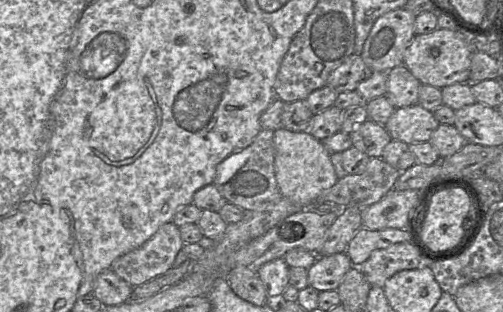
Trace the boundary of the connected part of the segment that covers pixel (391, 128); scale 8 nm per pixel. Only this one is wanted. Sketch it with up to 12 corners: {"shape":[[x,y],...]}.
{"shape":[[415,104],[395,108],[384,126],[392,140],[429,142],[439,125]]}

